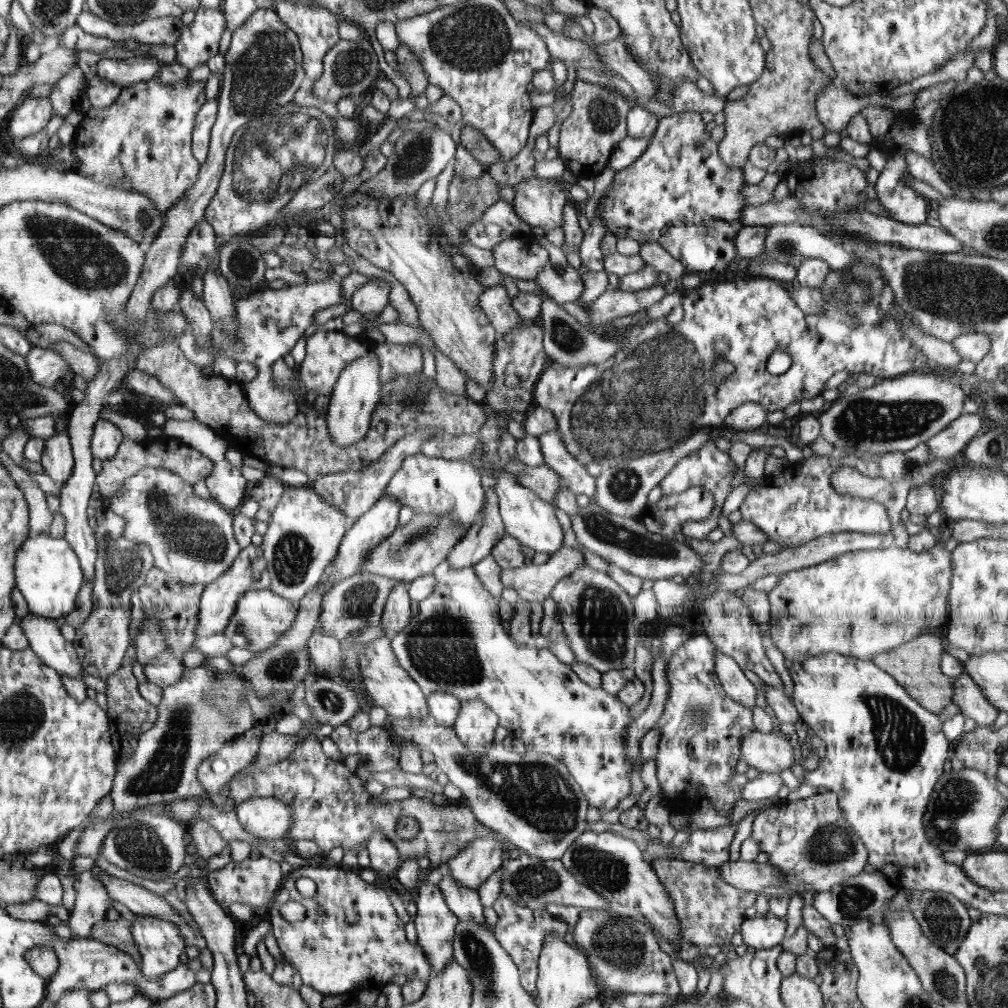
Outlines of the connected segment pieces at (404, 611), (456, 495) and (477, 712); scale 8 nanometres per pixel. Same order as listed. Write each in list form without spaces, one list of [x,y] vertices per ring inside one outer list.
[[[404,582],[398,583],[390,591],[388,602],[385,604],[385,610],[381,619],[381,625],[384,627],[389,637],[400,632],[412,616],[410,612],[410,597],[408,594],[408,585]]]
[[[416,453],[404,458],[401,467],[396,470],[388,481],[384,494],[393,496],[401,506],[409,506],[415,514],[433,514],[434,516],[453,516],[457,522],[461,522],[467,528],[473,527],[480,516],[486,502],[484,487],[481,483],[481,473],[469,463],[468,460],[448,460],[424,456]]]
[[[476,699],[461,702],[461,712],[453,728],[473,752],[487,752],[499,724],[497,713],[484,700]]]

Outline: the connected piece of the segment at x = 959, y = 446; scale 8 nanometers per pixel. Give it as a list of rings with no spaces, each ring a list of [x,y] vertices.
[[[981,412],[976,414],[962,414],[946,429],[926,440],[932,453],[933,460],[960,456],[963,448],[974,437],[991,427]]]

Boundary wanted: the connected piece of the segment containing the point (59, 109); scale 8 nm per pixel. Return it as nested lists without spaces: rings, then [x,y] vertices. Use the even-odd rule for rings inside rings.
[[[78,65],[71,68],[66,75],[62,76],[55,83],[54,90],[50,94],[49,100],[53,101],[54,112],[66,117],[82,101],[78,97],[80,87],[86,87],[88,75],[85,75]]]

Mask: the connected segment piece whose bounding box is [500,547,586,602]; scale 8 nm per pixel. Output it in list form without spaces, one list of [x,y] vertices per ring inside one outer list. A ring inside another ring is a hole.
[[[562,547],[556,554],[550,556],[547,562],[537,566],[536,564],[520,566],[520,568],[502,569],[500,579],[504,587],[514,588],[520,597],[529,602],[544,602],[544,599],[551,594],[554,585],[562,578],[570,576],[574,570],[578,570],[580,566],[586,564],[584,562],[584,555],[571,547]]]

